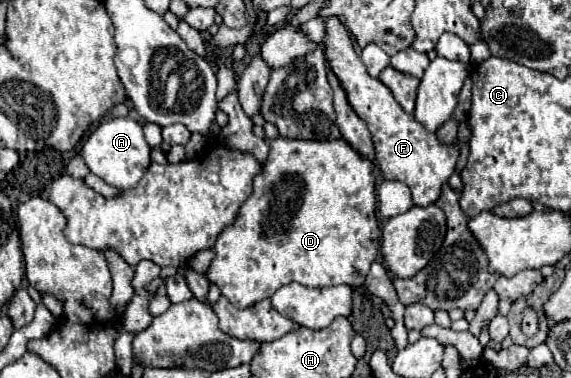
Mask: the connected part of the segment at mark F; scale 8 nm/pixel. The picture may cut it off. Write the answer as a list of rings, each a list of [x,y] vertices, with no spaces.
[[[327,17],[327,37],[323,41],[323,51],[329,59],[333,73],[339,77],[351,107],[371,131],[375,145],[375,161],[383,177],[403,181],[411,189],[411,197],[417,207],[427,207],[435,203],[441,197],[441,187],[455,171],[455,163],[459,157],[459,149],[455,147],[455,143],[441,143],[433,131],[429,131],[413,115],[405,113],[399,103],[395,103],[391,91],[379,79],[373,79],[367,73],[367,67],[353,49],[349,33],[335,17]]]

